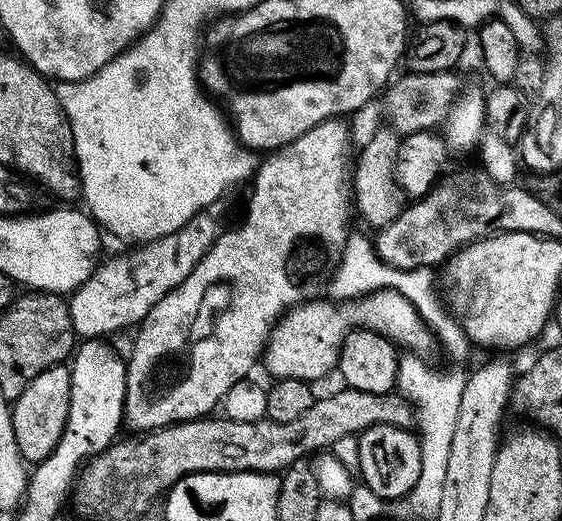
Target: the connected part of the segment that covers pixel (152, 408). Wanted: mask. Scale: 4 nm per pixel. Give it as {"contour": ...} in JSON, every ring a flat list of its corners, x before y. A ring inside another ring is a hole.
{"contour":[[342,118,326,119,318,123,311,131,306,131,301,137,297,137,286,147,280,147,268,154,267,159,258,164,257,174,254,176,255,188,251,191,251,200,247,203,247,216,240,221,236,227,229,226,222,232,219,239,200,259,200,263,185,278,179,287,173,289,167,295,154,300,151,310,142,316,143,328,135,339,135,348,131,351,131,359,126,360,127,364,127,392,123,402,123,418,126,426,131,426,135,433,148,433,158,431,162,427,168,427,174,423,181,423,191,419,202,419,210,416,211,411,222,404,225,393,229,393,231,386,240,379,246,379,255,367,257,360,264,354,264,347,267,346,272,327,280,320,281,316,288,309,300,302,299,287,307,291,315,283,315,274,323,267,327,254,332,251,333,256,339,257,345,247,349,234,347,218,353,215,353,194,352,194,352,172,353,172,353,151,351,155,351,135]]}

